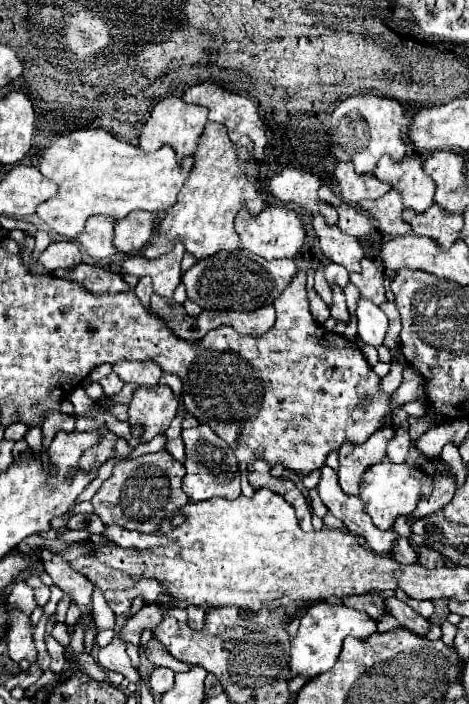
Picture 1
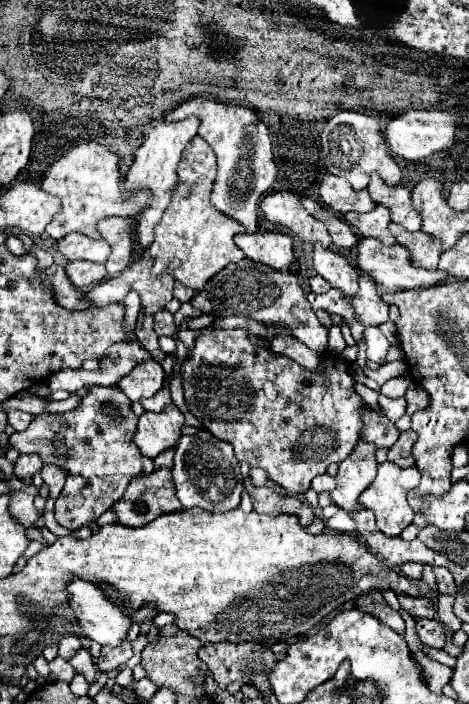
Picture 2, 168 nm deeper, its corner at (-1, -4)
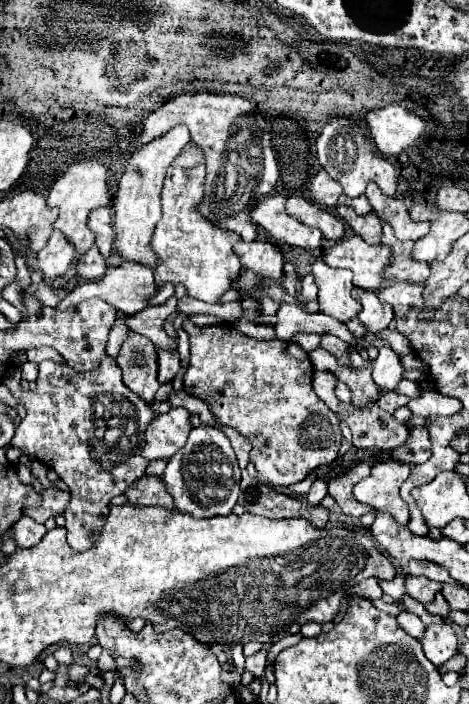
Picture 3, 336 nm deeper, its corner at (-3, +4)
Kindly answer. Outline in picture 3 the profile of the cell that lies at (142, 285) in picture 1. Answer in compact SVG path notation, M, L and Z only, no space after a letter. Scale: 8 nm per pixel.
M159 348L159 382L161 384L173 382L173 378L179 372L179 368L181 368L179 354L177 352L167 352L167 350Z

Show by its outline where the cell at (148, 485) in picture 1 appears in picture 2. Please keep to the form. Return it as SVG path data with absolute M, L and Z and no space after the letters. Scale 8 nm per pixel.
M157 468L149 476L133 478L111 510L117 514L119 524L137 528L149 524L161 514L179 512L181 502L175 494L171 468Z

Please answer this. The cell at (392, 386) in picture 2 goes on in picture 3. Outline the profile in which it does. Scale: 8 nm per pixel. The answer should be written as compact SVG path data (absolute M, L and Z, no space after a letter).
M403 380L403 382L397 386L395 392L397 392L397 394L403 394L403 396L407 396L407 398L415 398L415 396L419 396L419 384L417 384L417 382L411 382L411 380Z

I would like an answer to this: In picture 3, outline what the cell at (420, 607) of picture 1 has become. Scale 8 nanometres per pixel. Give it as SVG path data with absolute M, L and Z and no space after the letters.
M409 576L405 586L407 586L407 592L409 592L415 600L419 600L421 604L433 602L435 594L441 592L441 584L429 580L429 578L425 578L425 576Z

